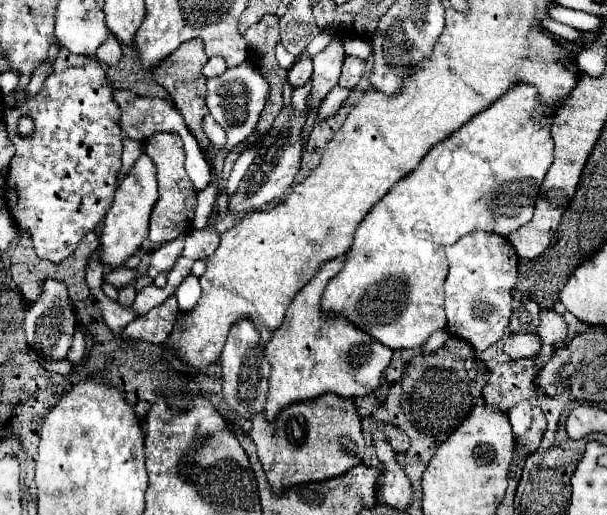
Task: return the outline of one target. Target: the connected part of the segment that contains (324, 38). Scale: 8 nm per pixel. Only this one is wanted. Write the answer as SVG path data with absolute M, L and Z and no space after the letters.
M319 32L319 34L311 40L311 44L307 46L307 54L309 54L309 56L319 54L323 48L327 48L327 46L329 46L329 42L331 42L333 38L335 38L335 36L333 36L333 32Z

